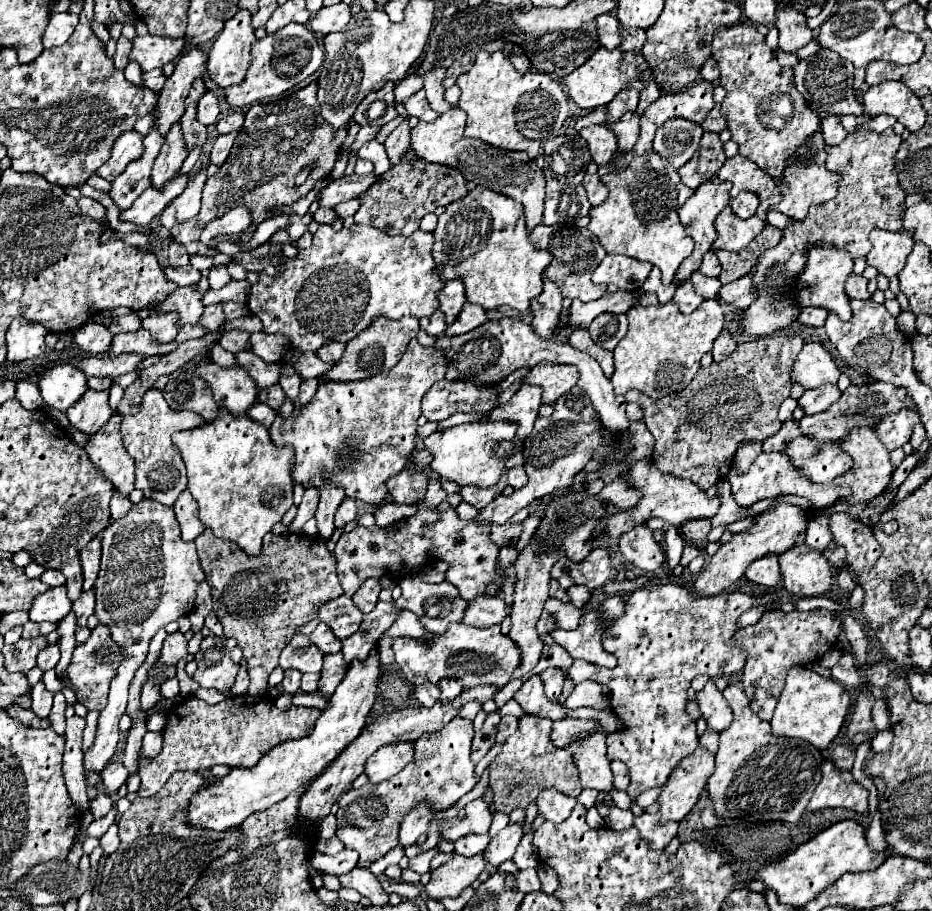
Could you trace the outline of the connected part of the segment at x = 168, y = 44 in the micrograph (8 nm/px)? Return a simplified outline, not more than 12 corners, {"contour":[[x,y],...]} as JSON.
{"contour":[[135,37],[129,53],[143,71],[181,55],[185,39]]}

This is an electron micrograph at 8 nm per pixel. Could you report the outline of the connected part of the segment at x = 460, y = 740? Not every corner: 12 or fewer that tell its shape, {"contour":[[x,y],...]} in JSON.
{"contour":[[473,723],[415,741],[395,777],[349,789],[337,839],[367,869],[417,801],[445,811],[479,781]]}

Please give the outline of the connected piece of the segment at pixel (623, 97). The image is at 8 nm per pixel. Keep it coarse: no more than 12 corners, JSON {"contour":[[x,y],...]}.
{"contour":[[621,91],[607,105],[607,123],[617,121],[625,111],[635,111],[639,95]]}

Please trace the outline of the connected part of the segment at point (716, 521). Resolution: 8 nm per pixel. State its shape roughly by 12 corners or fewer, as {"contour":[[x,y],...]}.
{"contour":[[729,479],[717,484],[721,506],[713,525],[729,525],[745,513],[732,498]]}

